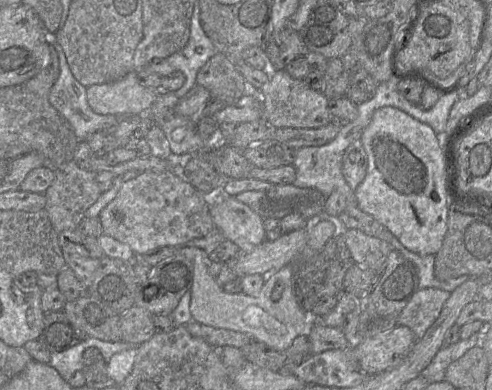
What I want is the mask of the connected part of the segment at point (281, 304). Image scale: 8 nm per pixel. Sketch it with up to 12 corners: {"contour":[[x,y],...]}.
{"contour":[[193,261],[194,321],[250,335],[285,352],[311,316],[290,263],[260,294],[226,293]]}

